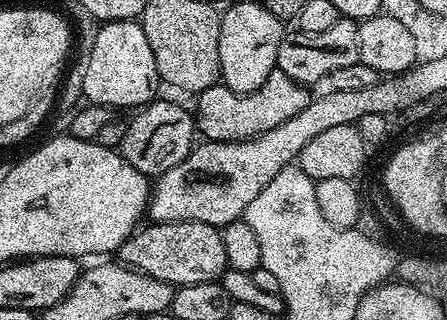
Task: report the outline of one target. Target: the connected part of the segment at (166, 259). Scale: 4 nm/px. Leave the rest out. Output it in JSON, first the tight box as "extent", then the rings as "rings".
{"extent":[130,219,232,285],"rings":[[[165,219],[145,222],[130,244],[131,258],[144,268],[173,279],[178,285],[210,281],[219,283],[232,270],[226,254],[224,227],[214,221]]]}

